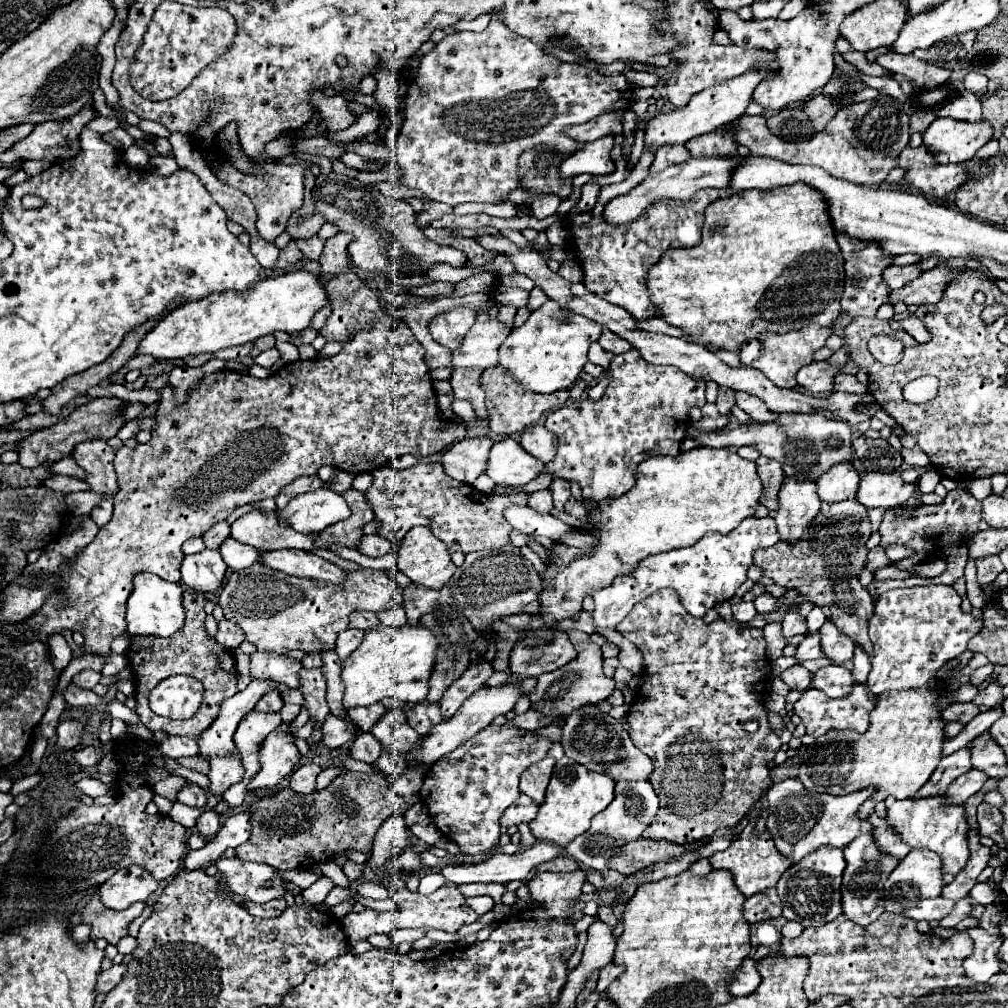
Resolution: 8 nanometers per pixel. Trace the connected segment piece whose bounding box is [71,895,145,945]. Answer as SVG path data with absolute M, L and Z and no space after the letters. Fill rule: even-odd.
M93 895L89 903L83 907L83 903L77 907L77 913L71 917L71 925L77 923L91 923L91 939L107 939L109 943L117 945L117 941L127 935L129 923L141 915L145 909L145 903L133 903L131 907L123 911L115 911L99 903L99 895Z

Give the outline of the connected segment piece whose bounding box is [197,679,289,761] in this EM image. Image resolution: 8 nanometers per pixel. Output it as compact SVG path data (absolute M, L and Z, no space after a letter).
M253 679L243 691L239 691L233 697L225 699L217 719L211 723L209 729L205 729L197 737L199 757L203 757L205 761L211 761L211 757L227 757L227 755L231 755L235 751L233 733L235 733L239 721L255 707L255 703L271 687L275 687L279 691L287 691L289 689L289 687L283 687L281 683Z

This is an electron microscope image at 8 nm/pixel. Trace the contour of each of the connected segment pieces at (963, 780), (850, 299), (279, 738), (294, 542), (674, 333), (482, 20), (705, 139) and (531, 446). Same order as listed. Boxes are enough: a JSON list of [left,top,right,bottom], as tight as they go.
[[945,771,987,805],[837,235,893,319],[247,723,301,793],[231,509,362,571],[635,319,685,339],[453,14,491,32],[687,125,739,157],[521,425,557,463]]

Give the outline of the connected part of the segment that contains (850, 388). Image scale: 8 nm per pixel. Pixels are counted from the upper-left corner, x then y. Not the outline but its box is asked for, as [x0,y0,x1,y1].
[833,373,867,393]

